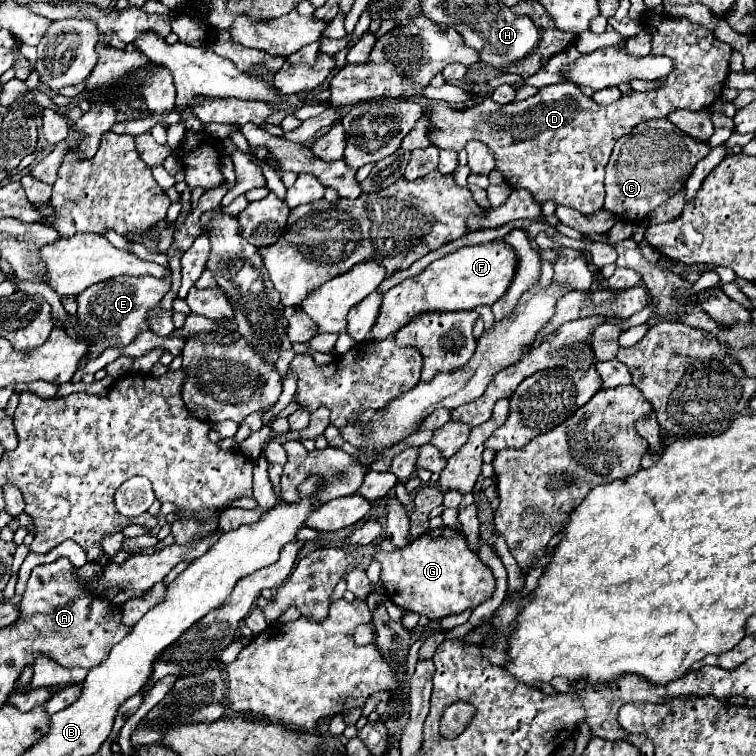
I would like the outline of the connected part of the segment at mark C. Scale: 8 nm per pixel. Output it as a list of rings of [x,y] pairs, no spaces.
[[[653,118],[651,122],[641,122],[629,134],[625,134],[613,148],[607,174],[605,174],[605,204],[603,208],[613,212],[623,222],[639,222],[649,216],[657,206],[675,196],[695,164],[709,154],[707,142],[697,142],[681,134],[667,118]]]

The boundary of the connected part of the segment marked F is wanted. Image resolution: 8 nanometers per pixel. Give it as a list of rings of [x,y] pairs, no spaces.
[[[493,240],[493,242],[487,242],[487,244],[479,244],[479,246],[463,246],[457,252],[451,252],[451,254],[431,262],[417,276],[411,276],[411,278],[403,280],[401,284],[393,286],[389,292],[385,292],[377,322],[375,322],[373,330],[369,332],[367,342],[379,342],[383,338],[395,336],[409,320],[413,320],[415,316],[419,316],[423,312],[459,312],[459,310],[473,310],[473,308],[477,308],[481,304],[491,306],[509,288],[513,272],[515,272],[515,254],[513,254],[513,248],[505,246],[503,240]]]

